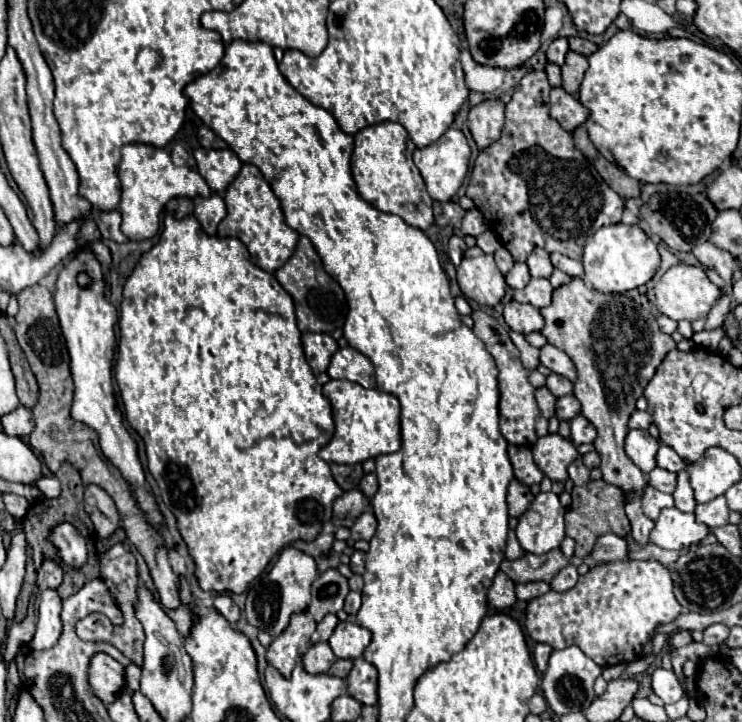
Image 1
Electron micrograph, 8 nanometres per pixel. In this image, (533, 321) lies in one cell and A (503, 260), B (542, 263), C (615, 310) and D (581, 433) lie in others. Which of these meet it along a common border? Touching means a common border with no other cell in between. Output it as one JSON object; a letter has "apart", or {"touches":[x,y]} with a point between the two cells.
{"A":"apart","B":"apart","C":{"touches":[543,319]},"D":"apart"}

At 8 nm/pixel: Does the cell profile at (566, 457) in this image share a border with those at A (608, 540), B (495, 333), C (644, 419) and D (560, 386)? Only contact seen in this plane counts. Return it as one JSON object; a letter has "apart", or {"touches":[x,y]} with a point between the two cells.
{"A":"apart","B":{"touches":[539,439]},"C":"apart","D":"apart"}

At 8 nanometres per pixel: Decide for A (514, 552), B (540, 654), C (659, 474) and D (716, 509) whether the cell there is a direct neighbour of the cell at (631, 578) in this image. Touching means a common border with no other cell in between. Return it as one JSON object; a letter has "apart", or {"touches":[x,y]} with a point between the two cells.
{"A":"apart","B":{"touches":[544,643]},"C":"apart","D":"apart"}

